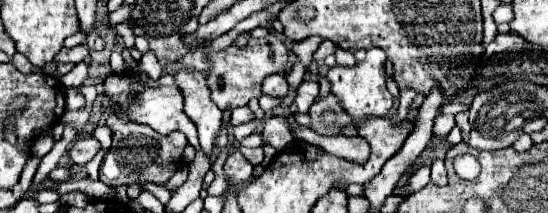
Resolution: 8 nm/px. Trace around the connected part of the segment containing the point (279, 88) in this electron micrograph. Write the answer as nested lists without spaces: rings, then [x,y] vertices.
[[[271,74],[269,78],[265,78],[265,82],[261,84],[261,92],[269,96],[287,96],[289,86],[285,74]]]

